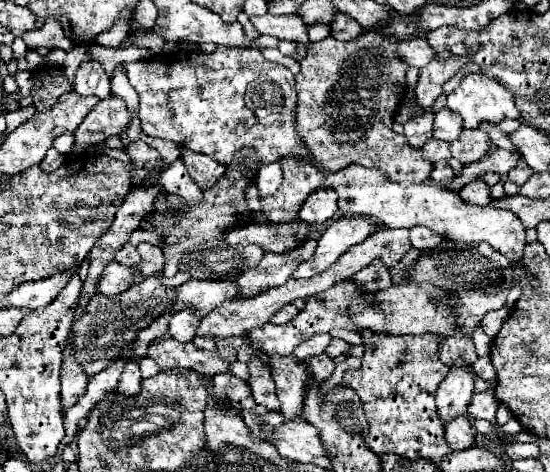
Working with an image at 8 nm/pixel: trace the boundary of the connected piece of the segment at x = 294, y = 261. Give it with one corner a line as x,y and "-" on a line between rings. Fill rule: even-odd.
307,241
305,245
289,251
289,253
265,253
265,257
259,261
259,265
245,269
237,281
235,281
235,289
237,289
237,297
253,297
259,295
271,287
279,287
283,283
287,283
291,271
295,271
295,267
301,261
311,259
311,255
315,253
317,243
315,241

